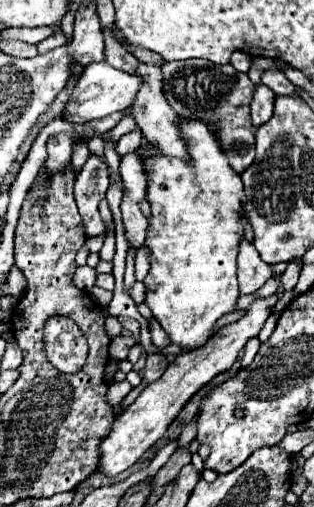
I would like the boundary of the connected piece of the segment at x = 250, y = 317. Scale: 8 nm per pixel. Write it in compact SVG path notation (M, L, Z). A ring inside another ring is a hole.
M277 295L267 297L267 299L255 299L245 309L245 315L239 321L221 327L213 337L209 337L209 341L203 347L197 347L197 349L177 355L177 359L167 367L167 371L157 381L147 385L141 391L141 395L135 399L135 403L131 403L125 409L125 413L115 417L113 431L101 443L99 471L109 477L115 477L115 475L123 473L125 469L129 469L133 463L137 463L143 457L143 453L165 435L167 427L181 413L181 409L189 403L189 399L199 389L203 389L211 379L215 379L219 373L225 373L233 367L233 363L239 357L239 351L245 347L245 343L249 339L257 337L259 331L263 329L275 303L277 303Z

